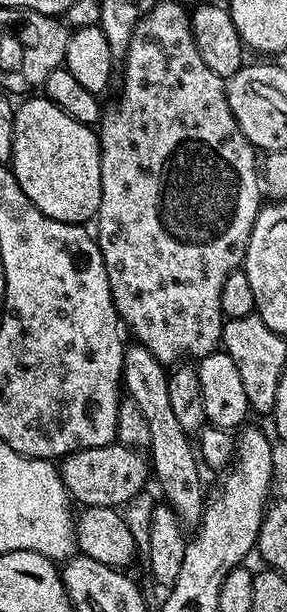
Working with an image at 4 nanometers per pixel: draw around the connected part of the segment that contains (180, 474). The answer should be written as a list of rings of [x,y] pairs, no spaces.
[[[133,342],[125,346],[122,387],[127,398],[132,399],[134,405],[138,405],[138,409],[142,409],[146,425],[150,425],[150,445],[146,451],[150,456],[150,471],[154,476],[154,483],[160,486],[160,491],[164,494],[163,502],[171,507],[185,528],[199,527],[206,502],[204,479],[200,476],[202,463],[193,440],[192,443],[188,440],[191,439],[189,432],[184,431],[182,425],[178,425],[178,420],[174,418],[165,364],[159,363],[141,343]]]

